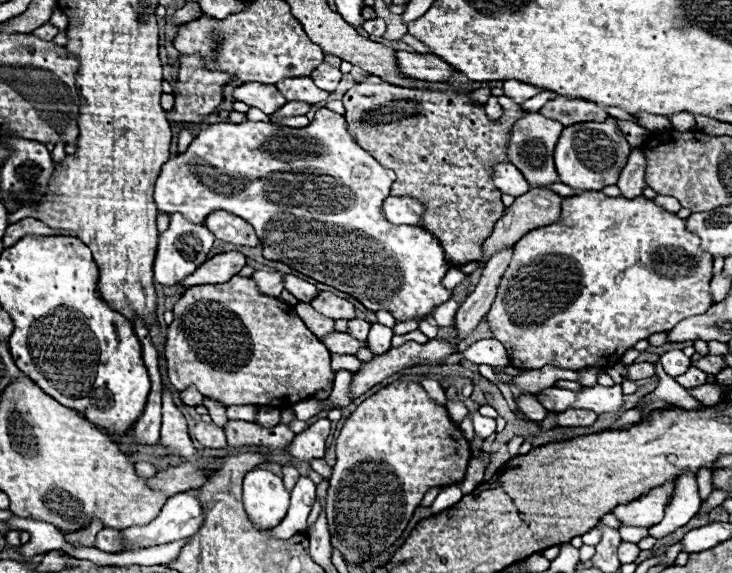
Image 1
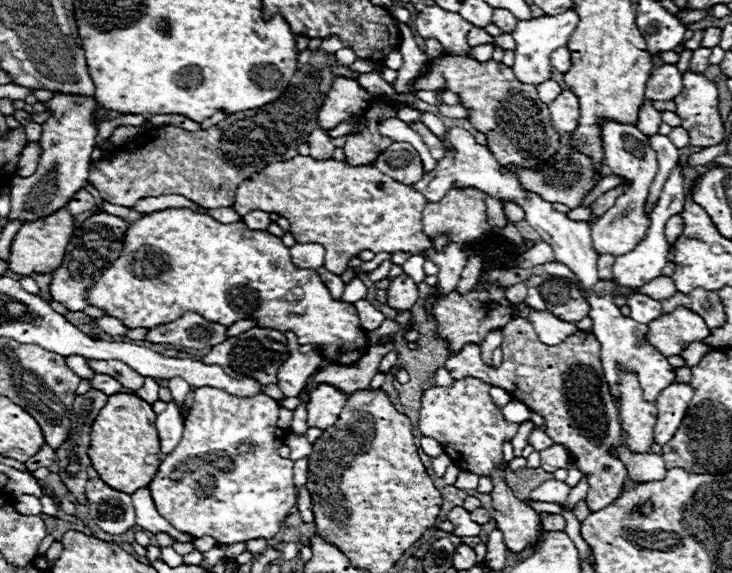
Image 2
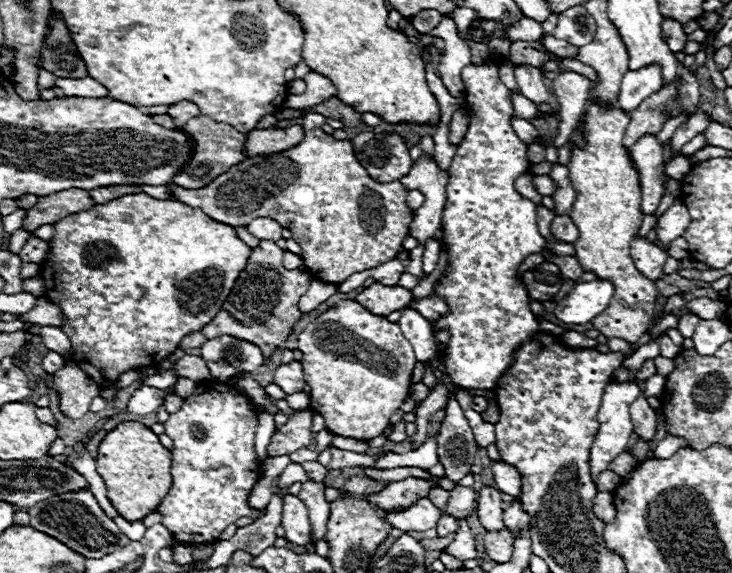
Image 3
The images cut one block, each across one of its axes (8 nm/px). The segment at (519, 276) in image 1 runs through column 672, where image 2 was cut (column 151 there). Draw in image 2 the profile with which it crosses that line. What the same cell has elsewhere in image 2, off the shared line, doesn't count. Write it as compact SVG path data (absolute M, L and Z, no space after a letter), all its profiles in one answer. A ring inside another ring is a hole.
M168 208L168 210L160 210L160 212L152 212L136 222L130 224L130 228L126 230L126 238L124 238L124 250L120 254L120 258L114 262L112 268L106 270L106 274L102 274L102 278L96 282L96 286L92 286L92 290L88 290L88 298L92 302L92 306L104 308L110 316L118 318L124 322L124 326L128 328L148 328L148 326L158 326L164 322L174 322L176 318L180 318L184 312L198 312L202 318L206 318L208 322L216 322L222 326L230 326L238 320L248 320L248 318L256 318L258 320L258 328L272 328L278 332L294 332L300 340L300 344L318 344L320 346L320 354L324 358L328 358L334 364L342 364L342 366L350 366L354 364L368 348L366 344L366 332L360 328L360 320L358 320L358 312L354 308L354 304L342 302L342 300L334 300L328 292L328 288L324 286L324 282L320 280L316 270L306 270L306 268L298 268L290 262L290 250L284 246L284 242L270 234L268 230L250 230L244 222L234 222L234 224L220 224L218 220L214 220L212 216L206 214L194 214L188 208ZM294 288L302 290L302 298L300 300L288 300L286 294Z

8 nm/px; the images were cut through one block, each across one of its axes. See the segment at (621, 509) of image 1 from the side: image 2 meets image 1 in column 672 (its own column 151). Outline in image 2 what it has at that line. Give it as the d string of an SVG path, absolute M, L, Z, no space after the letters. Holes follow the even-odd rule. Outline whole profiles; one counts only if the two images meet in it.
M196 388L194 402L184 422L184 436L162 460L150 482L150 492L160 516L180 532L196 538L208 534L216 538L218 544L272 538L290 514L298 496L298 488L292 480L294 462L278 454L278 448L286 440L286 432L274 424L274 402L276 400L266 394L256 398L232 398L216 388Z

